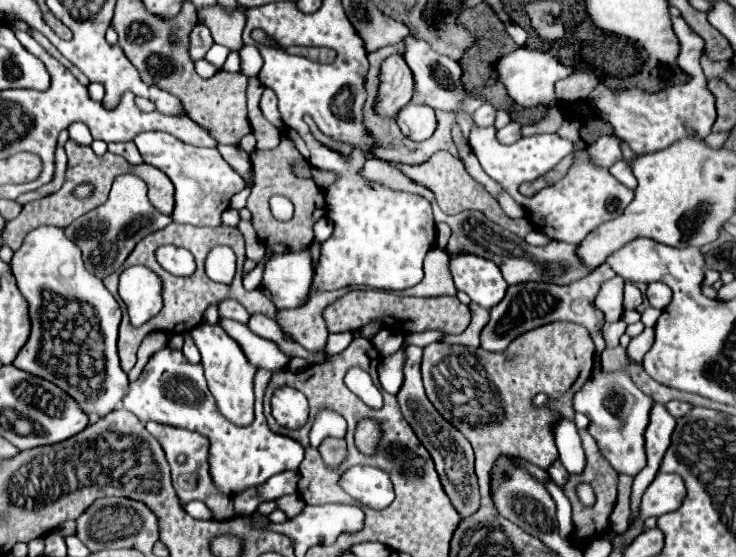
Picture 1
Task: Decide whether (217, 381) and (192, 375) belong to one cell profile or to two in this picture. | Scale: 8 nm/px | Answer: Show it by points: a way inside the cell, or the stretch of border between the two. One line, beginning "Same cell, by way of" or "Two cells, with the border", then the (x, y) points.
Two cells, with the border (201, 364), (204, 376), (206, 376), (206, 382), (208, 382), (208, 388), (212, 392), (214, 400), (216, 400), (216, 408), (228, 420)

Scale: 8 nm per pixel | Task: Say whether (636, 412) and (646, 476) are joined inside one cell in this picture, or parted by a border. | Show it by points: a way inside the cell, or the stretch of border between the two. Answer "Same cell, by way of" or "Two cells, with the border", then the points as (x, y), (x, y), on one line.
Two cells, with the border (634, 477), (636, 477), (647, 464), (644, 432), (646, 431), (649, 422), (650, 410), (652, 409), (652, 406), (655, 403)

